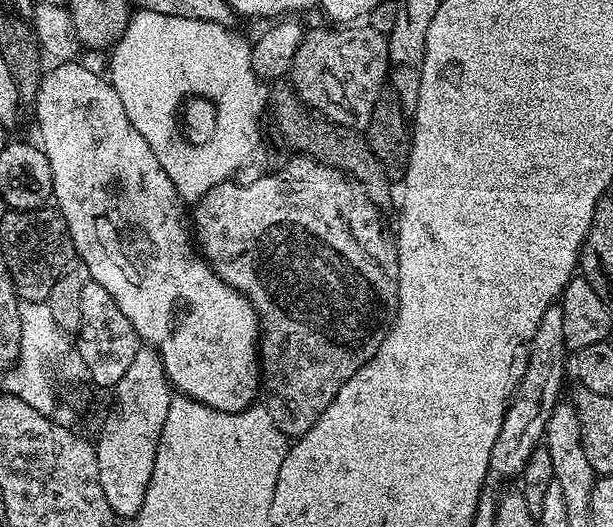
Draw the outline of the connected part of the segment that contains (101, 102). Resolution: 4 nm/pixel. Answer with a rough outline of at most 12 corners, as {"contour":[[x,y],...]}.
{"contour":[[107,76],[34,102],[75,256],[177,394],[257,404],[260,317]]}

